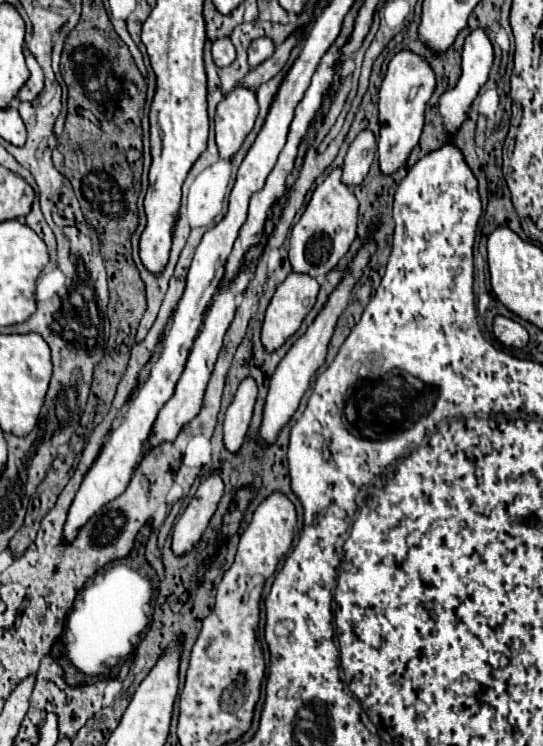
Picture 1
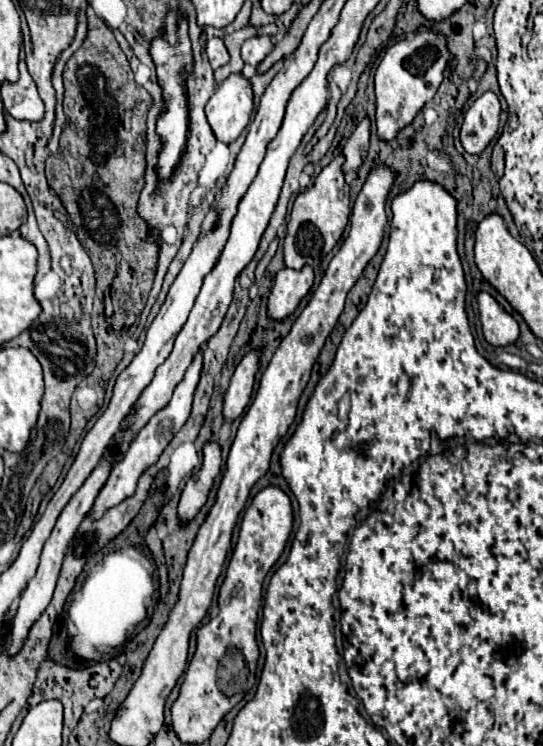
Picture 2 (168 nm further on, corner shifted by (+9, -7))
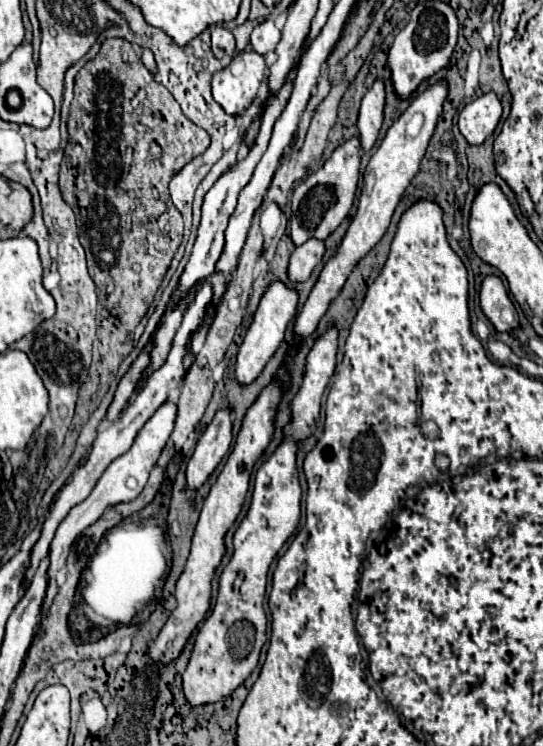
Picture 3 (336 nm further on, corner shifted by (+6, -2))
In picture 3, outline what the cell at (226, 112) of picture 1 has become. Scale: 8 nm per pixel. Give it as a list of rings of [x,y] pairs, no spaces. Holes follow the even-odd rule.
[[[244,49],[234,55],[232,63],[212,75],[212,95],[216,103],[230,115],[238,115],[246,103],[258,95],[258,87],[264,79],[264,57],[252,49]]]

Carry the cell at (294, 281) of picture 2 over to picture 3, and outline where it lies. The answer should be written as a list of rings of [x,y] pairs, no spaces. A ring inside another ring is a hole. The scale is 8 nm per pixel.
[[[308,239],[300,247],[294,249],[290,257],[290,267],[288,267],[288,277],[292,281],[306,281],[312,273],[312,269],[322,261],[324,255],[324,241],[320,239]]]

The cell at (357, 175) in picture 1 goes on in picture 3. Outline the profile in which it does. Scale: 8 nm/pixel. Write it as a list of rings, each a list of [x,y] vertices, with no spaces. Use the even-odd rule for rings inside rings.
[[[376,79],[374,85],[362,99],[360,117],[358,117],[358,133],[364,151],[370,151],[378,139],[382,121],[384,121],[384,105],[386,105],[386,89],[384,81]]]

